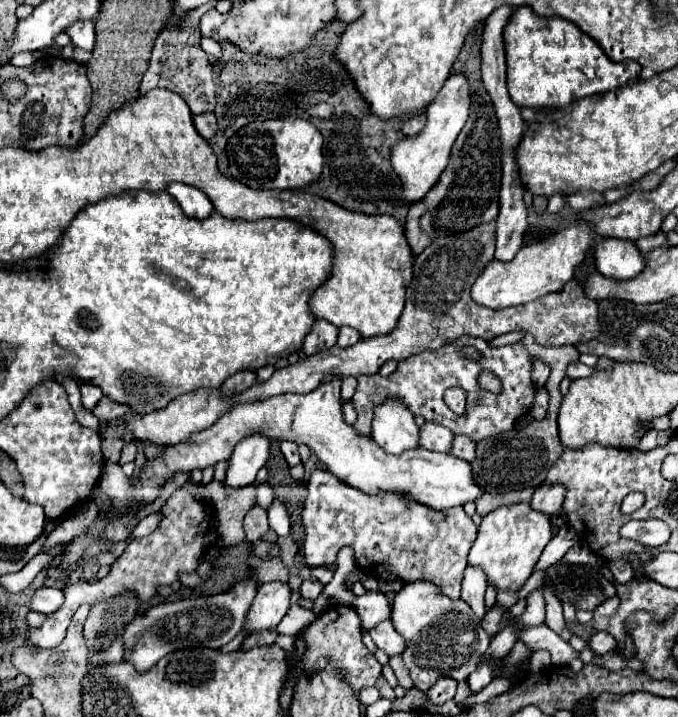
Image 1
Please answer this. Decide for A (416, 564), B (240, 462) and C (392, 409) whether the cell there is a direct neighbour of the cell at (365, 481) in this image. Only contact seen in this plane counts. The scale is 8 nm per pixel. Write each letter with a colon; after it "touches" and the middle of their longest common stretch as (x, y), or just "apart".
A: touches (388, 491)
B: touches (249, 436)
C: touches (390, 453)

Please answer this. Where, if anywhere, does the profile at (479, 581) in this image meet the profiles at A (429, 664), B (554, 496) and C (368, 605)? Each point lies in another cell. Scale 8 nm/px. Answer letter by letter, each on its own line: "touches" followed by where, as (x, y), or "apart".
A: touches (470, 608)
B: apart
C: apart

